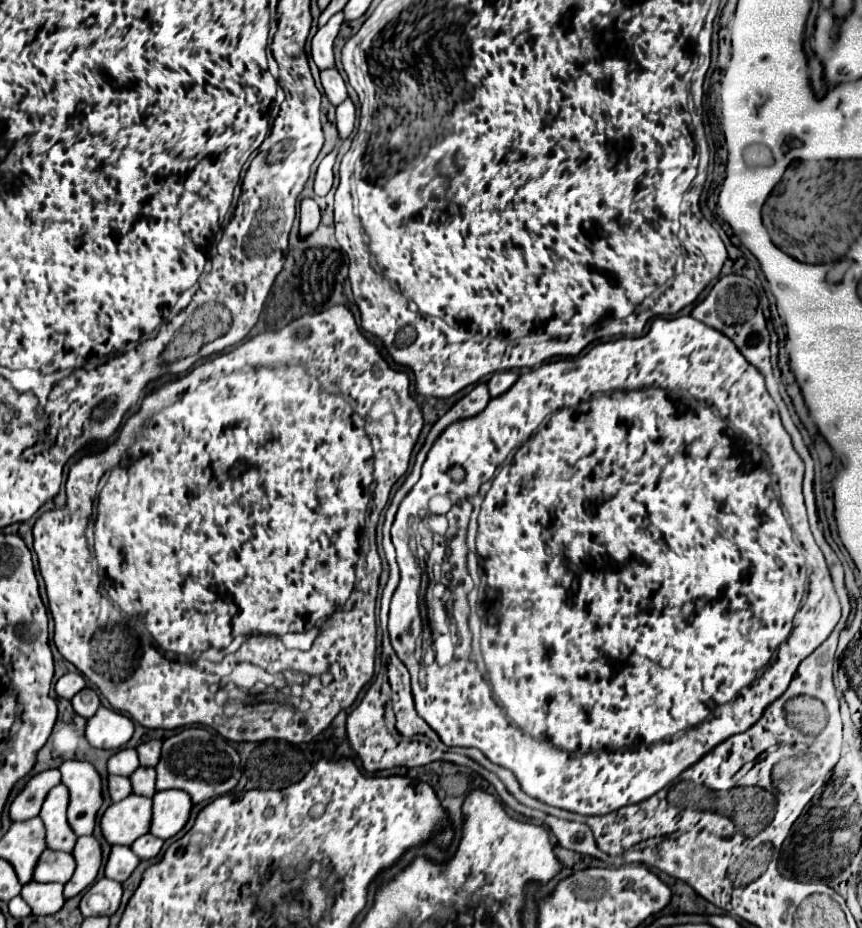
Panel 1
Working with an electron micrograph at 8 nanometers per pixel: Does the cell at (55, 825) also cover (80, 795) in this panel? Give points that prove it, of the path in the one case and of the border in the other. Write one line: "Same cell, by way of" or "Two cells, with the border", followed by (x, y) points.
Two cells, with the border (61, 783), (68, 788), (70, 796), (66, 811), (68, 823), (78, 837)

